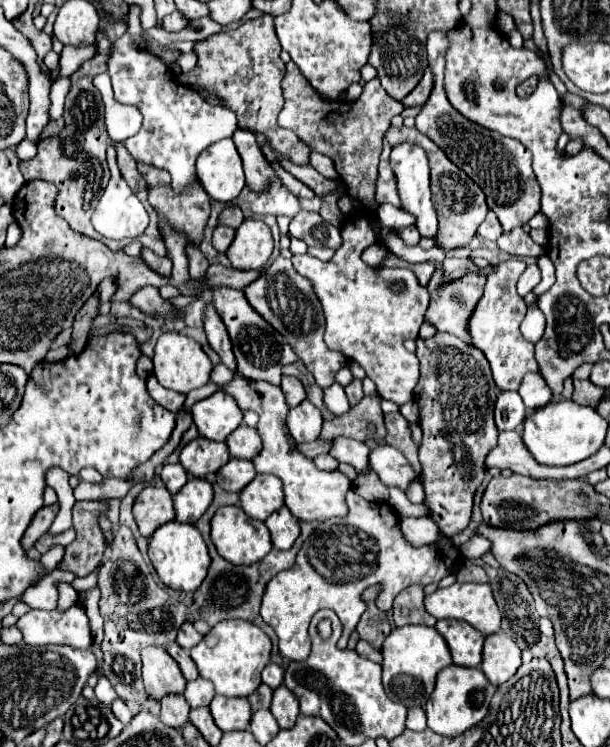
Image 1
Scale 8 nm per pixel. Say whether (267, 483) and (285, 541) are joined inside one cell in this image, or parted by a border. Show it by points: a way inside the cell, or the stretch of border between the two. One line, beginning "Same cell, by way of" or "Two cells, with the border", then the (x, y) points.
Two cells, with the border (264, 521), (273, 512), (276, 512), (277, 510), (279, 510), (279, 508), (282, 508), (285, 505)

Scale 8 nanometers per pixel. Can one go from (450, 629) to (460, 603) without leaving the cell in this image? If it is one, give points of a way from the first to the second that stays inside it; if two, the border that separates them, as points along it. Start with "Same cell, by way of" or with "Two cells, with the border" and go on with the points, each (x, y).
Two cells, with the border (438, 621), (442, 619), (464, 620), (486, 637)

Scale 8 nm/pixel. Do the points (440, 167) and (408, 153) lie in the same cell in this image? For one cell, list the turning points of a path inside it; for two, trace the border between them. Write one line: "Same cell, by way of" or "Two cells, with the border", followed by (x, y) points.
Two cells, with the border (392, 147), (402, 144), (403, 142), (416, 143), (416, 145), (423, 147), (424, 151), (427, 153), (428, 165), (430, 168)

